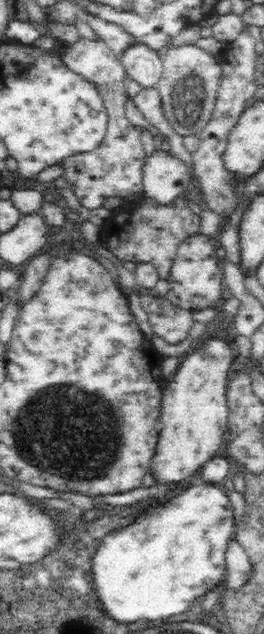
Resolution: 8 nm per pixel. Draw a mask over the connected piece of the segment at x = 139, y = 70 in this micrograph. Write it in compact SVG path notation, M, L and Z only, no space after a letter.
M131 41L118 52L118 59L128 76L142 87L156 86L162 72L162 58L158 51L139 41Z

